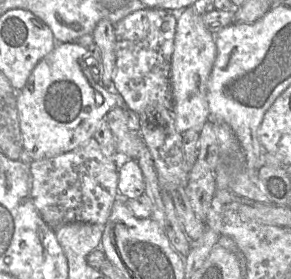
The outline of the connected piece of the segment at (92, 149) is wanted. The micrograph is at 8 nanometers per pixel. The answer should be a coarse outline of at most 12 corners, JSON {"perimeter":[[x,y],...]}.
{"perimeter":[[94,137],[30,163],[31,198],[54,231],[104,226],[119,163]]}

